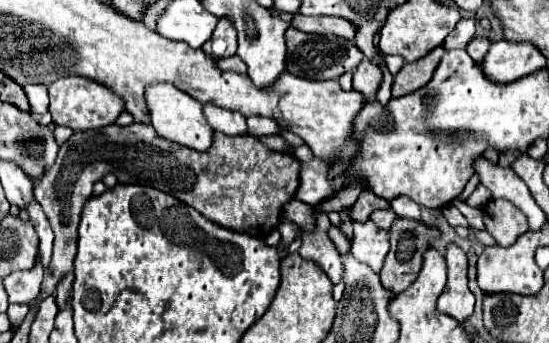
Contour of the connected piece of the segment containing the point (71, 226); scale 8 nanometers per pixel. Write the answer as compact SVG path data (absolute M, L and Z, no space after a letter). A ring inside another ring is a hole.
M147 123L131 125L107 125L105 129L73 133L67 143L61 145L55 165L35 187L35 199L41 203L51 229L55 233L53 257L41 293L35 299L39 305L45 297L53 295L61 277L73 271L73 259L77 253L77 225L81 209L91 197L91 185L101 181L107 173L115 173L119 183L137 183L155 187L195 207L203 217L233 231L241 231L259 239L265 239L281 221L283 205L295 197L299 187L301 161L291 153L277 153L261 145L253 135L229 137L213 133L209 151L195 151L185 145L159 137Z

